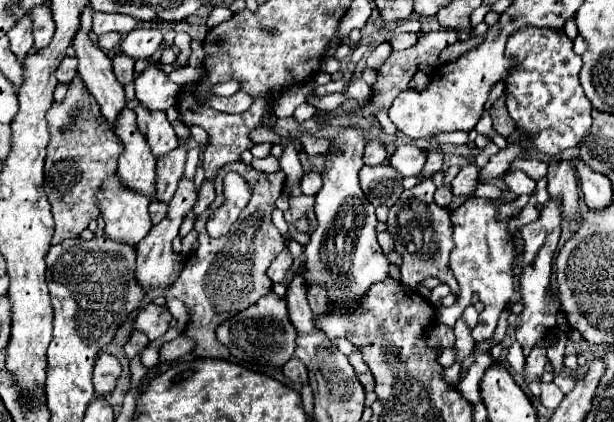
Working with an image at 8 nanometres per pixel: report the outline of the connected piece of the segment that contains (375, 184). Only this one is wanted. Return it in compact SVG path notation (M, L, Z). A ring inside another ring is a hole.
M364 165L360 169L360 187L366 193L366 199L374 203L374 207L378 205L392 207L398 201L400 193L404 191L402 177L396 171L392 171L390 165L376 167Z

